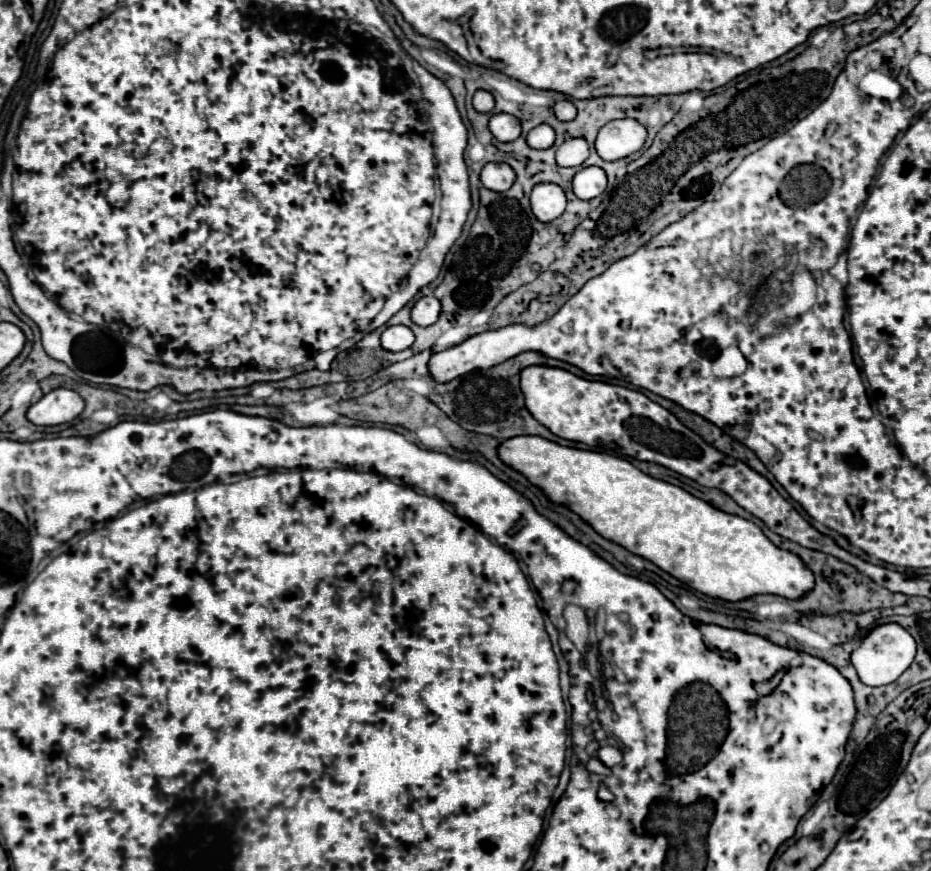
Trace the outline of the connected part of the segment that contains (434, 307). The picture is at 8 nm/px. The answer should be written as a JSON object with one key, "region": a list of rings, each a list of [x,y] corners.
{"region":[[[423,296],[415,302],[411,310],[411,320],[419,326],[431,326],[439,320],[441,314],[441,302],[435,296]]]}

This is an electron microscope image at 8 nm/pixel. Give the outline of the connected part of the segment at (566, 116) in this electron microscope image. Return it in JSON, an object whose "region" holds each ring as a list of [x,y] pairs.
{"region":[[[561,100],[561,102],[555,104],[555,116],[559,120],[563,120],[563,122],[569,122],[569,120],[573,120],[577,116],[577,108],[575,108],[575,104],[571,100]]]}

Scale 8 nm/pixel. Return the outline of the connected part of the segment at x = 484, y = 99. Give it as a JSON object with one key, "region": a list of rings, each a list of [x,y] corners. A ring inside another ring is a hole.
{"region":[[[477,90],[473,96],[473,106],[477,112],[491,112],[495,106],[495,98],[487,90]]]}

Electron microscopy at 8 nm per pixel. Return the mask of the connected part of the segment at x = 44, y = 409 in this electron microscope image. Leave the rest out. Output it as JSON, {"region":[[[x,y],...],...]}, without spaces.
{"region":[[[55,388],[29,408],[27,418],[37,426],[65,424],[77,418],[83,412],[83,406],[83,398],[75,390]]]}

